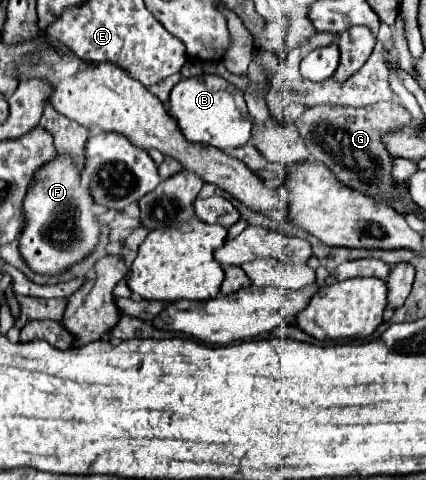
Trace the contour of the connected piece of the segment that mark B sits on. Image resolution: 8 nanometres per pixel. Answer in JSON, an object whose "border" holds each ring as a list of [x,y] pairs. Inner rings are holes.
{"border":[[[199,75],[181,79],[169,97],[169,115],[177,121],[181,133],[191,143],[213,145],[221,151],[243,147],[251,137],[251,115],[243,93],[219,75]]]}

